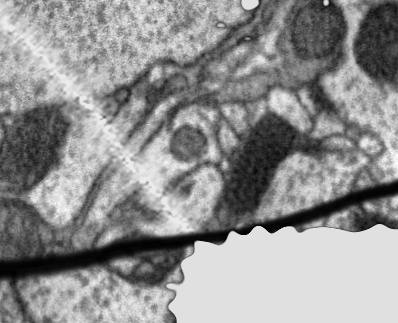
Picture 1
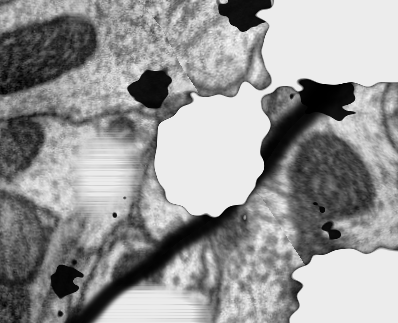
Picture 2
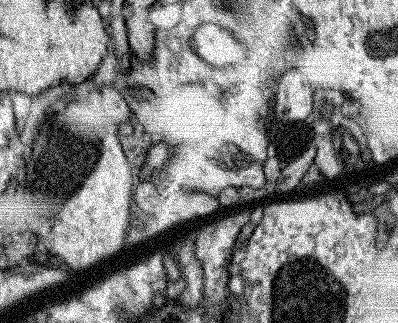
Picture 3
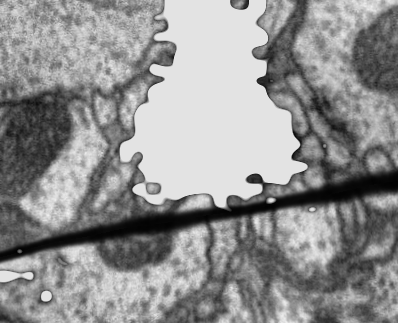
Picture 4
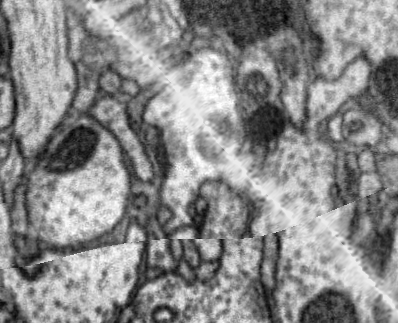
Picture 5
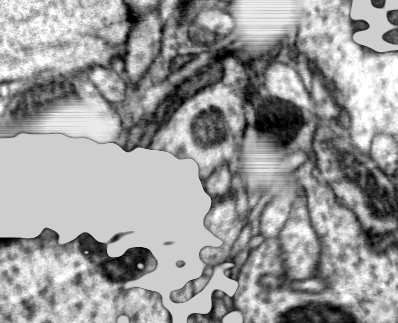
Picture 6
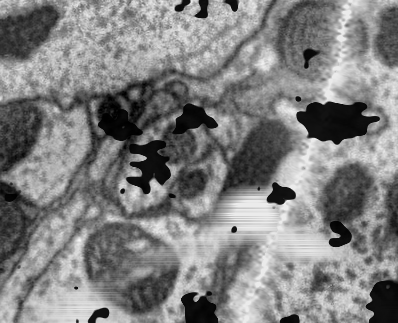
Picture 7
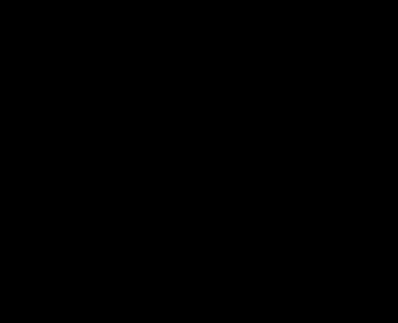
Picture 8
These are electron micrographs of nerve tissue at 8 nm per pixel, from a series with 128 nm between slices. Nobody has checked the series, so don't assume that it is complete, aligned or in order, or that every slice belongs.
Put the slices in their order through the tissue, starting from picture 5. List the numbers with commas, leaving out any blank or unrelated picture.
5, 3, 6, 4, 1, 7, 2

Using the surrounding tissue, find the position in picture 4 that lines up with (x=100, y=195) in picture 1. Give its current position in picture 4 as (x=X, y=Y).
(x=87, y=195)

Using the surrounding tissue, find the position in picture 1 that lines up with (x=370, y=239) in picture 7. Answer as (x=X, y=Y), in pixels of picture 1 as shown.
(x=354, y=222)

